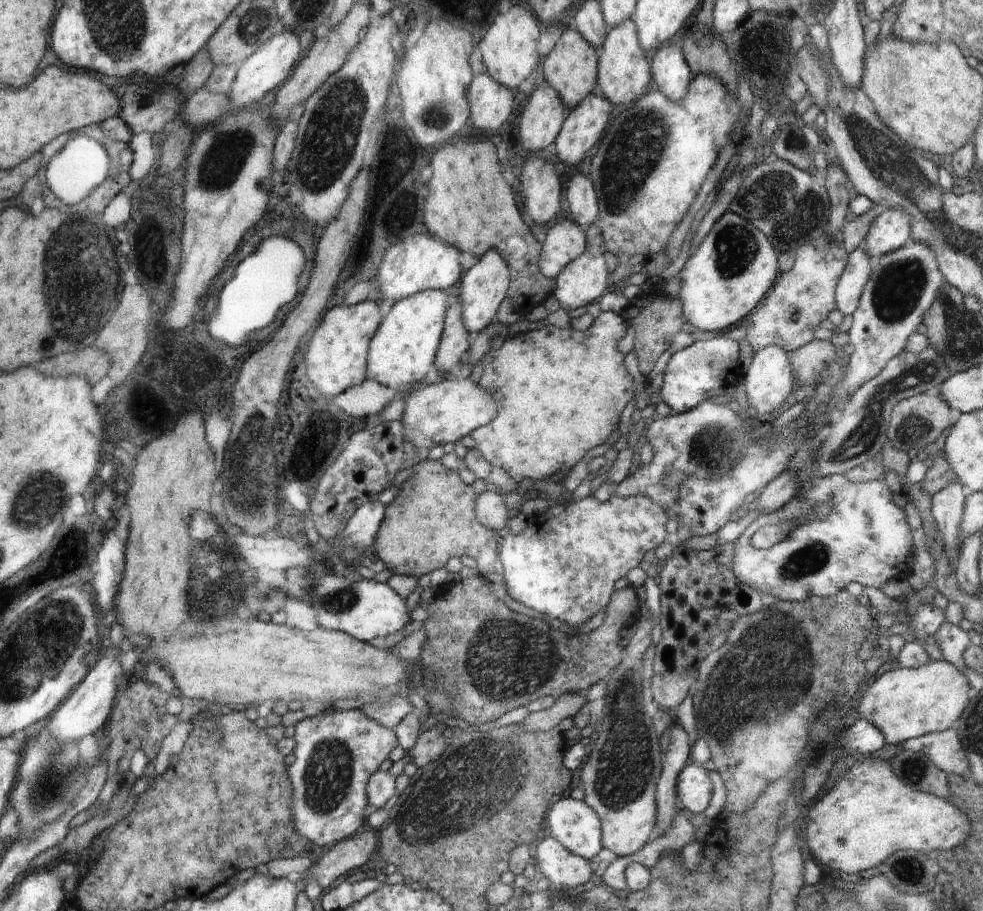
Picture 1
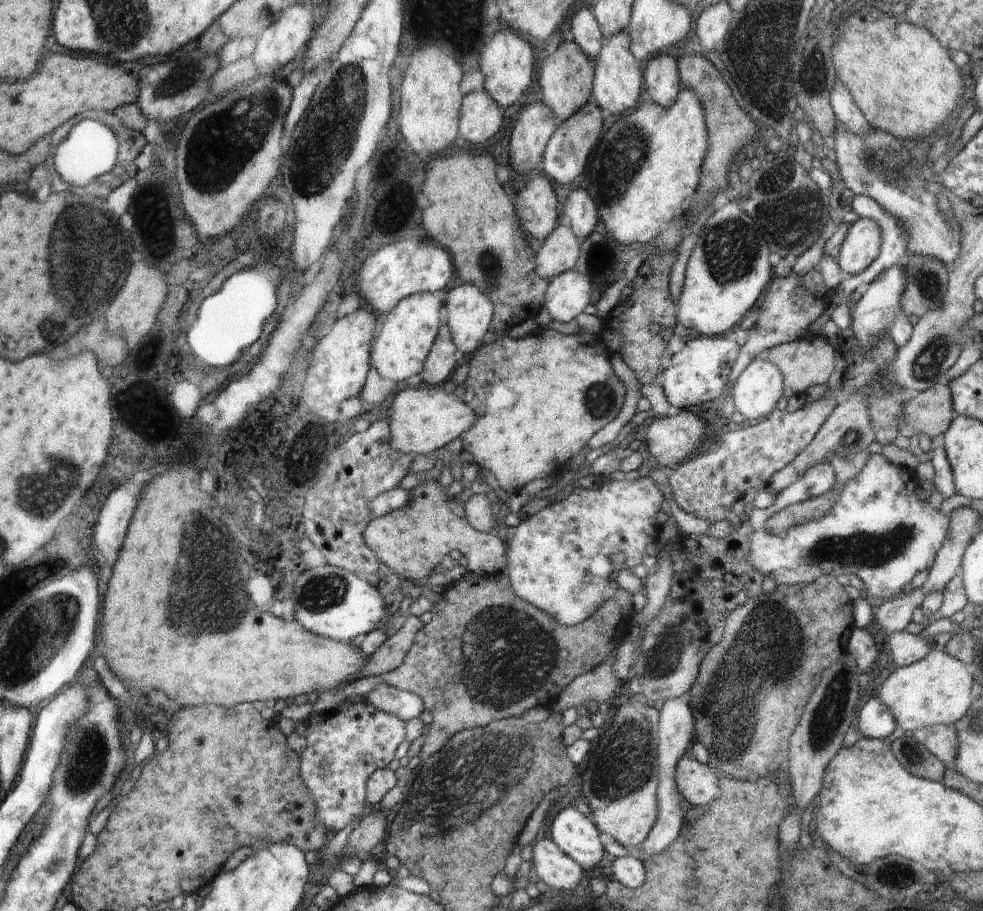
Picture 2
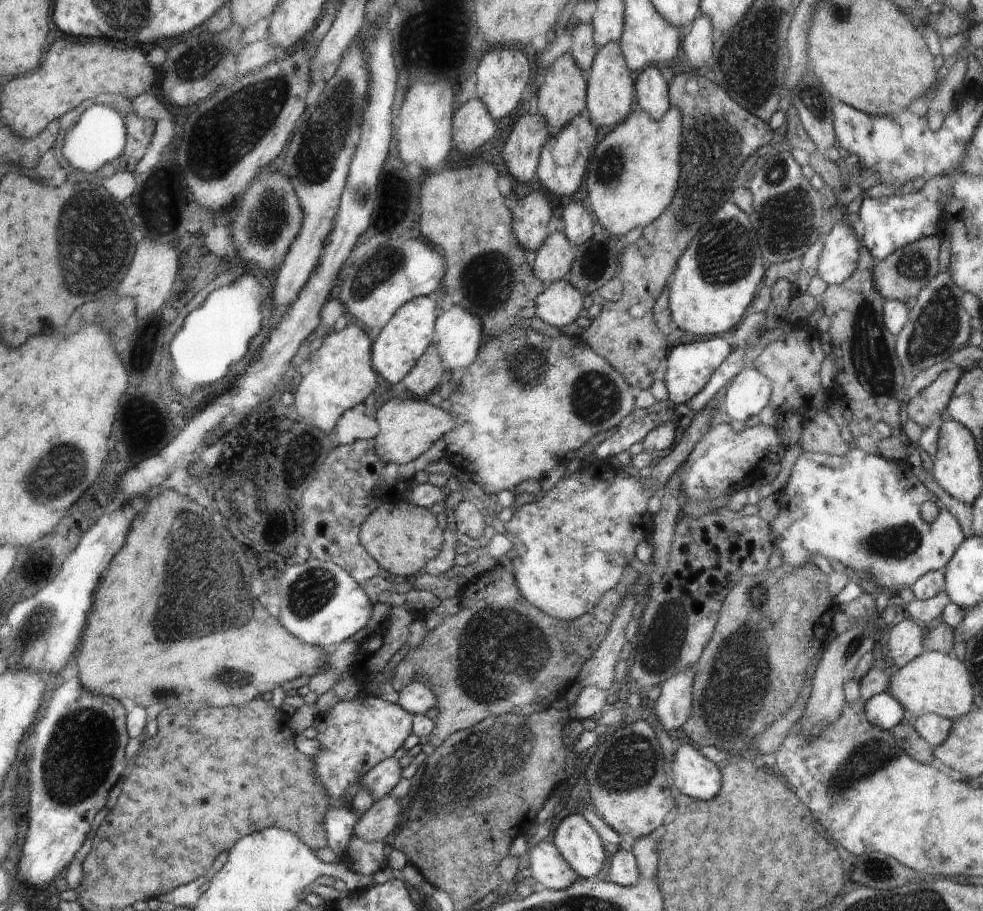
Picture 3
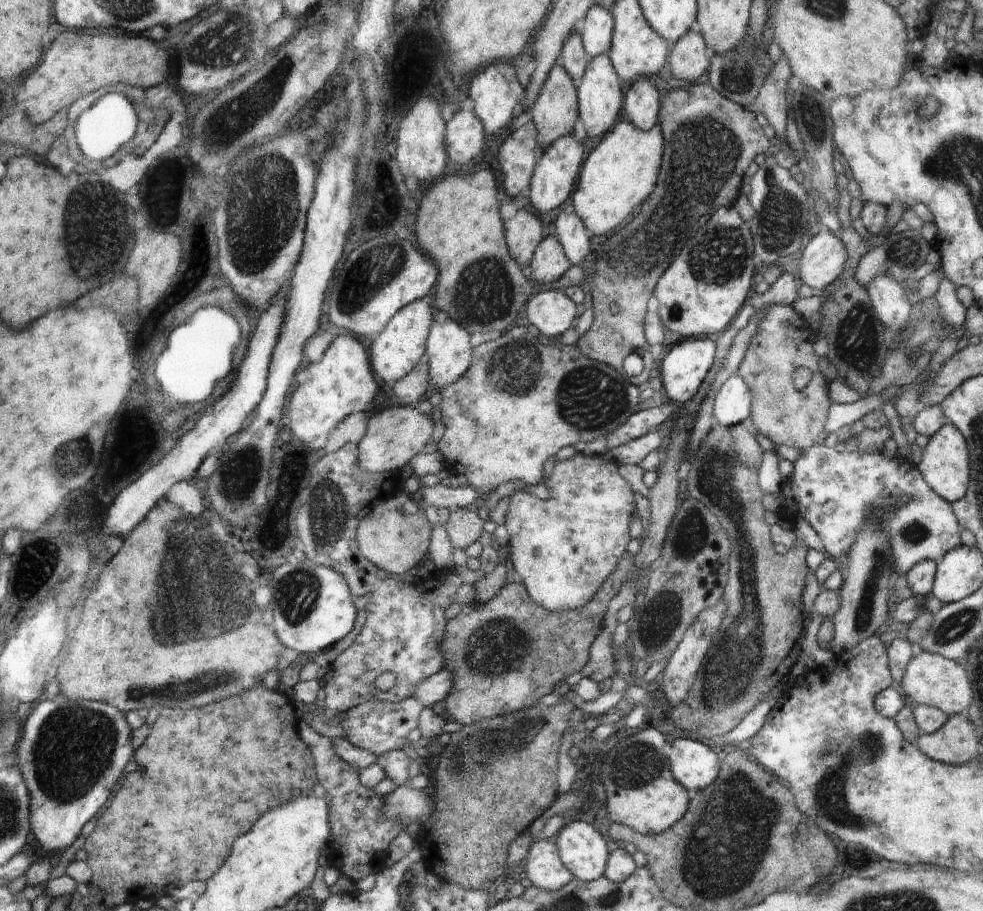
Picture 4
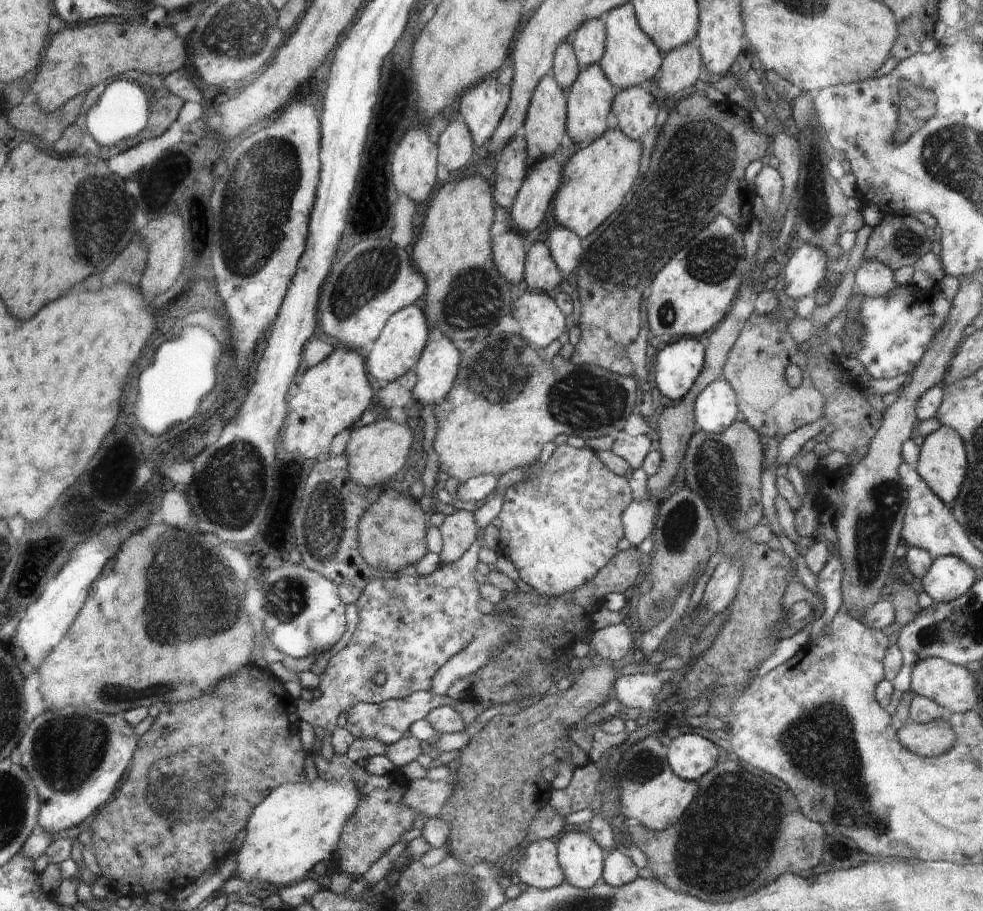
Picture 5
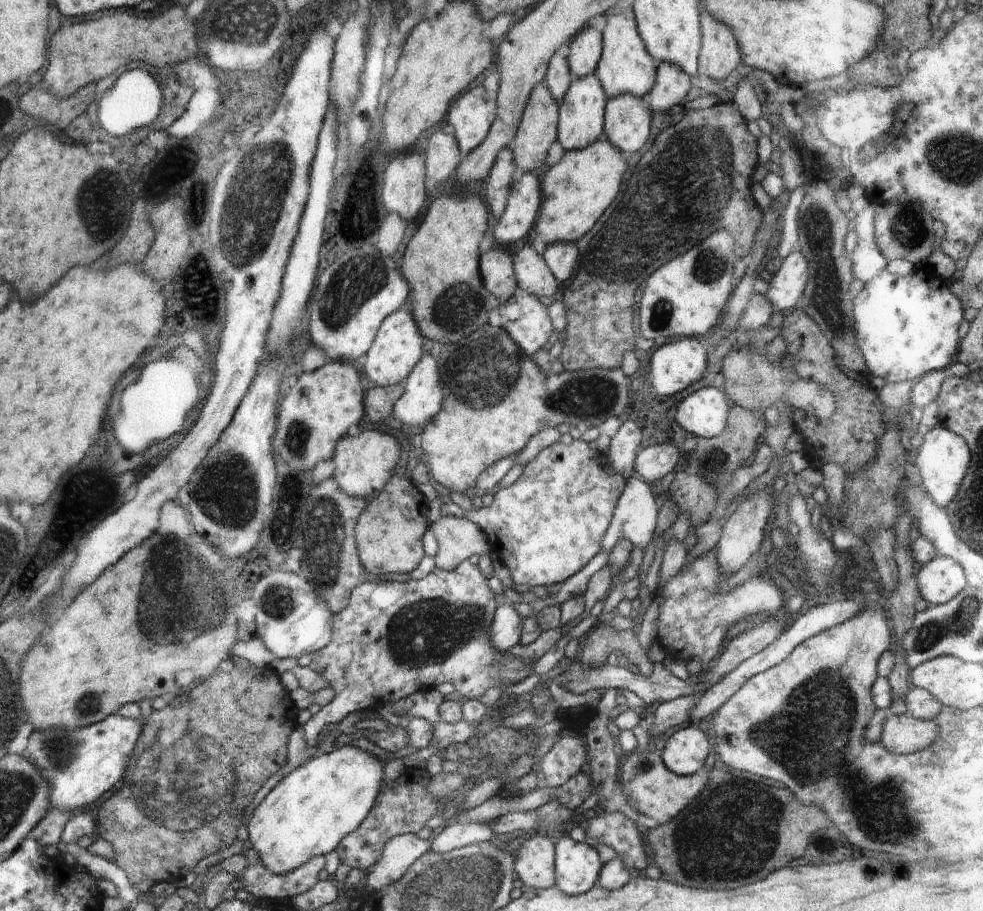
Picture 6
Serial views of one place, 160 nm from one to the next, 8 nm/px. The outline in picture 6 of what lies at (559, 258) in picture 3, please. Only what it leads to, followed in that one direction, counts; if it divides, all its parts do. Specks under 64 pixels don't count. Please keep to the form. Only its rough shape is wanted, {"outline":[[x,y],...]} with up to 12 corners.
{"outline":[[532,244],[520,245],[515,258],[519,287],[552,296],[558,282]]}

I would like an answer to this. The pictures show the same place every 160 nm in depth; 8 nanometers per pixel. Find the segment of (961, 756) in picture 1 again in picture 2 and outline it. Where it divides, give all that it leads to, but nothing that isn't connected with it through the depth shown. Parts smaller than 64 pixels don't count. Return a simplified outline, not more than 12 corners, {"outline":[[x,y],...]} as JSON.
{"outline":[[954,725],[924,727],[914,738],[947,767],[959,747]]}

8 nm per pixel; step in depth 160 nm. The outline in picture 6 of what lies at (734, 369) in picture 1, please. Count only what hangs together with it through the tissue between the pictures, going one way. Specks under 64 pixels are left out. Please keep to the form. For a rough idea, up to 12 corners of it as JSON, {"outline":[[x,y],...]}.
{"outline":[[693,337],[652,353],[648,378],[672,396],[701,385],[707,344]]}

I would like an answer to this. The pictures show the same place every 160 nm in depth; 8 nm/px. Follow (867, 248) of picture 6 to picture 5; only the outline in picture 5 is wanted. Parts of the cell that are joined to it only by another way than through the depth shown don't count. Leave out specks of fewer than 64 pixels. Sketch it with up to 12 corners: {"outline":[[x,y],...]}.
{"outline":[[862,261],[855,288],[866,297],[899,290],[894,271],[878,261]]}

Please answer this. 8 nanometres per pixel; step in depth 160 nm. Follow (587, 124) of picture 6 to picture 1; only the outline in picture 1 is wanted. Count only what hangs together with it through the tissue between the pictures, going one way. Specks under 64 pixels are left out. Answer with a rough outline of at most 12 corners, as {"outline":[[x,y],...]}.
{"outline":[[634,20],[611,28],[598,92],[618,108],[650,84]]}

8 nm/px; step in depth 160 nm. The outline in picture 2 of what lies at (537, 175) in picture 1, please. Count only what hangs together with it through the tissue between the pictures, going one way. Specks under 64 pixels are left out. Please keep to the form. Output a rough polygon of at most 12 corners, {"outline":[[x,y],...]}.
{"outline":[[544,176],[518,192],[521,227],[546,238],[556,226],[556,194]]}

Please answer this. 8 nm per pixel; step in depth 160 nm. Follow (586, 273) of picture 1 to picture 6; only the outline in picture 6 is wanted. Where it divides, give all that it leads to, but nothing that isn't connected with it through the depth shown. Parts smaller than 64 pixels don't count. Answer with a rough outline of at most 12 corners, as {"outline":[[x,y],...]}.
{"outline":[[512,296],[502,328],[530,357],[552,336],[546,305]]}

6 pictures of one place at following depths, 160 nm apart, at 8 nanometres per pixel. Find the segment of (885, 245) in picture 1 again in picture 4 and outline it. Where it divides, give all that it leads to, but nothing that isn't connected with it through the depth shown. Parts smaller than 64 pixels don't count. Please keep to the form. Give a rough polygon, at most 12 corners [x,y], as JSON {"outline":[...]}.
{"outline":[[824,228],[806,240],[798,278],[820,292],[847,258]]}

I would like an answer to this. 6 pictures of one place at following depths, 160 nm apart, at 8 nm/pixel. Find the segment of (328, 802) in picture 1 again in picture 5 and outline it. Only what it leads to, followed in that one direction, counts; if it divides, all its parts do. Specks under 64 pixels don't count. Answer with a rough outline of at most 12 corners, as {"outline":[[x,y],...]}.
{"outline":[[416,691],[347,710],[354,738],[400,741],[448,696]]}

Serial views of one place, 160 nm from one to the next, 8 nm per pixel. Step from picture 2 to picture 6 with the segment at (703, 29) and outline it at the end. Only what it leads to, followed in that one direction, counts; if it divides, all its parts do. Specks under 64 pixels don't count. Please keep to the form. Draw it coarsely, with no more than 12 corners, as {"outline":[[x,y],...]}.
{"outline":[[661,62],[652,108],[666,112],[683,104],[690,75],[674,63]]}

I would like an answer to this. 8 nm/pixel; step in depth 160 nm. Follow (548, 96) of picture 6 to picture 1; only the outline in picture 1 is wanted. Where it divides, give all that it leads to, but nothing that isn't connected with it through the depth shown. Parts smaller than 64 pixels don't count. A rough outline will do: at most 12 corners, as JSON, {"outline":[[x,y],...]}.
{"outline":[[563,25],[545,83],[568,110],[596,86],[596,50]]}

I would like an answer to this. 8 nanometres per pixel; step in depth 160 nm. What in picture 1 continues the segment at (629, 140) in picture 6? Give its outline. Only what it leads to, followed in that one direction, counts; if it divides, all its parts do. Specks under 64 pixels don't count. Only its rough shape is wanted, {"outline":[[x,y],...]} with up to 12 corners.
{"outline":[[662,46],[652,60],[654,87],[683,101],[694,80],[682,47]]}

